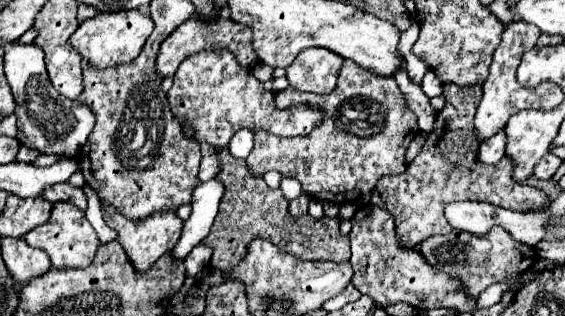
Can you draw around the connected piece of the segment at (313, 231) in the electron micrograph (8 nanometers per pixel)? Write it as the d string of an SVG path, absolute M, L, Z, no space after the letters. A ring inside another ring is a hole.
M227 149L219 151L221 159L221 171L217 177L225 181L225 195L221 199L221 209L215 217L215 223L211 227L209 237L205 237L205 245L213 249L211 265L215 269L227 271L239 265L239 261L245 257L245 251L253 239L267 239L273 245L289 251L295 257L311 259L311 261L335 261L343 263L349 261L349 237L339 233L339 219L321 217L313 219L311 215L303 215L293 219L289 215L289 203L283 197L281 189L269 189L263 177L257 177L247 167L245 159L235 159L229 155Z

